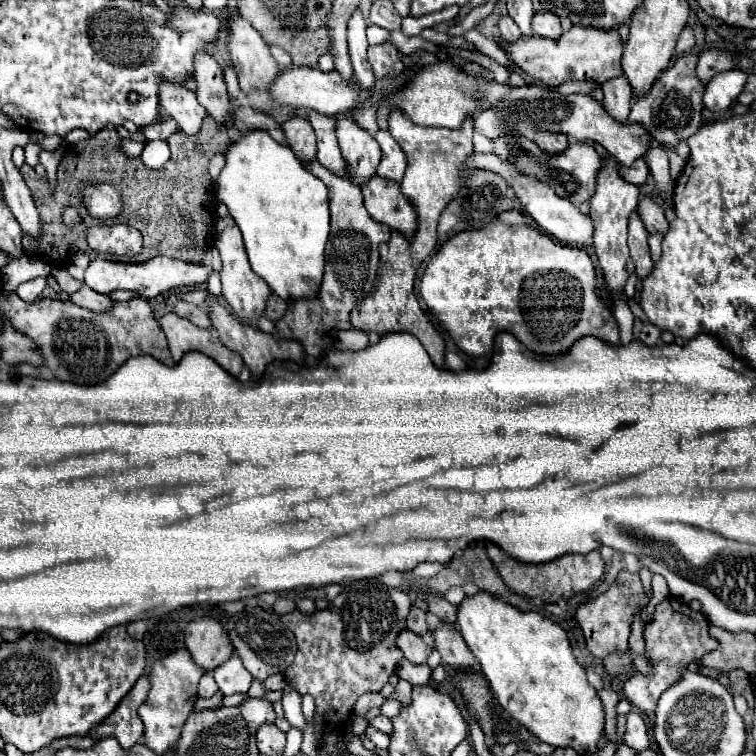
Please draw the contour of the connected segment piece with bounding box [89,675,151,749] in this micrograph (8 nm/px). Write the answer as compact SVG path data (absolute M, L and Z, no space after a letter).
M147 675L139 677L131 693L127 693L127 697L117 705L117 709L101 725L93 727L89 735L95 741L115 737L123 749L133 747L143 737L143 723L137 715L137 707L147 699L149 687L151 687L149 677Z

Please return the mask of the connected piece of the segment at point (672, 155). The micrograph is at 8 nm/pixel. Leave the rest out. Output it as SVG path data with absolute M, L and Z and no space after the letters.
M661 145L661 149L667 153L667 157L669 157L669 163L671 163L671 175L673 175L673 179L677 179L679 175L681 175L681 171L683 171L683 165L685 165L685 159L681 159L671 147L665 147L665 145Z

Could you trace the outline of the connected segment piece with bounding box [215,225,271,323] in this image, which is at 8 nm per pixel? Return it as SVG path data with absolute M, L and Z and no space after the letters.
M227 227L225 231L221 231L217 235L217 243L215 247L221 253L221 261L223 261L223 269L221 269L221 283L223 283L223 297L229 303L229 307L233 309L233 313L243 321L255 321L263 309L265 309L265 301L271 293L271 289L267 289L267 283L263 281L263 277L255 275L255 271L251 269L249 261L247 261L247 253L243 249L243 239L239 233L239 227Z

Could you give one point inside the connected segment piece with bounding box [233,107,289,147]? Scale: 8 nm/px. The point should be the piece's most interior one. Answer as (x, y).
(244, 118)

